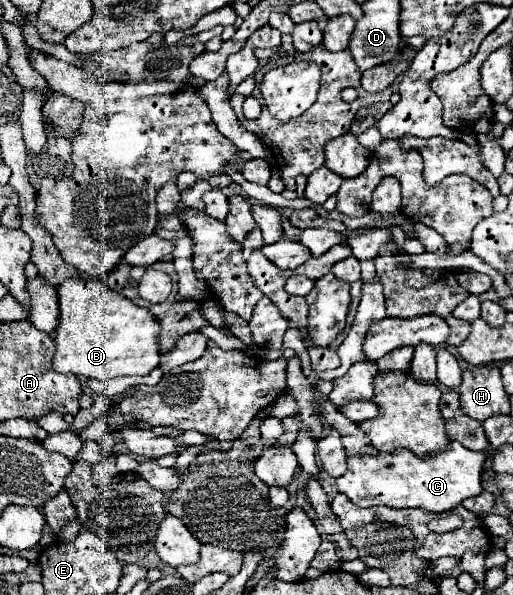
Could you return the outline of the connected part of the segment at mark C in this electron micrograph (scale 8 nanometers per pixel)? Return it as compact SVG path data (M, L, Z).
M453 441L443 453L425 459L407 449L395 453L349 457L347 471L337 479L337 487L359 507L421 507L425 511L439 513L453 509L463 499L475 497L483 491L481 473L485 461L487 453L471 451L459 441Z

